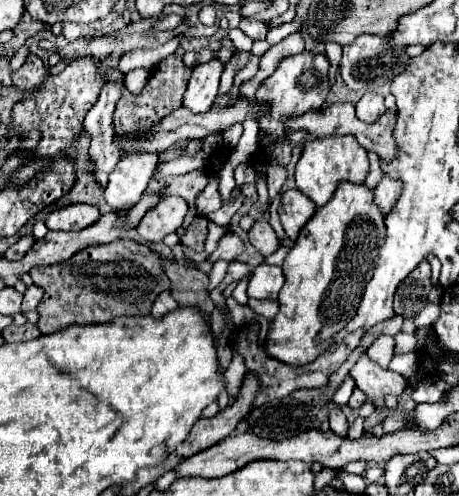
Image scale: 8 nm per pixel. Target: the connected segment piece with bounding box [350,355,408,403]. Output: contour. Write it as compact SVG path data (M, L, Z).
M362 355L358 363L352 367L350 375L356 381L356 387L366 393L366 397L374 403L384 401L388 395L400 397L408 389L408 381L404 375L390 371L390 369L380 369L376 363L368 359L368 355Z

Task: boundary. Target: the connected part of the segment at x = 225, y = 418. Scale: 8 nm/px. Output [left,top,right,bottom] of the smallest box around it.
[192,373,258,447]

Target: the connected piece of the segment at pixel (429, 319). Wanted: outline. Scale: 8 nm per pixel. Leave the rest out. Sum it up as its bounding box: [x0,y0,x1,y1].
[414,303,440,329]

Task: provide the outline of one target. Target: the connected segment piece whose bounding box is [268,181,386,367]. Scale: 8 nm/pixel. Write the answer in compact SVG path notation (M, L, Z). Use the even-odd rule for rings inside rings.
M342 181L334 191L332 199L314 211L314 217L302 227L294 247L286 255L282 269L286 275L286 283L280 291L280 311L274 317L268 331L268 353L290 365L306 365L314 361L318 355L326 351L332 335L344 329L344 325L354 317L366 283L372 277L374 261L380 253L380 245L386 237L384 213L374 205L374 189L350 181Z

